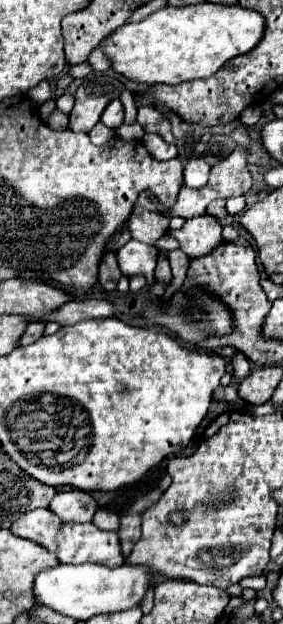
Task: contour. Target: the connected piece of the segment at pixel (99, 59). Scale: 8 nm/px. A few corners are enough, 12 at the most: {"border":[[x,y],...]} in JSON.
{"border":[[99,47],[89,55],[95,71],[106,71],[111,62]]}

